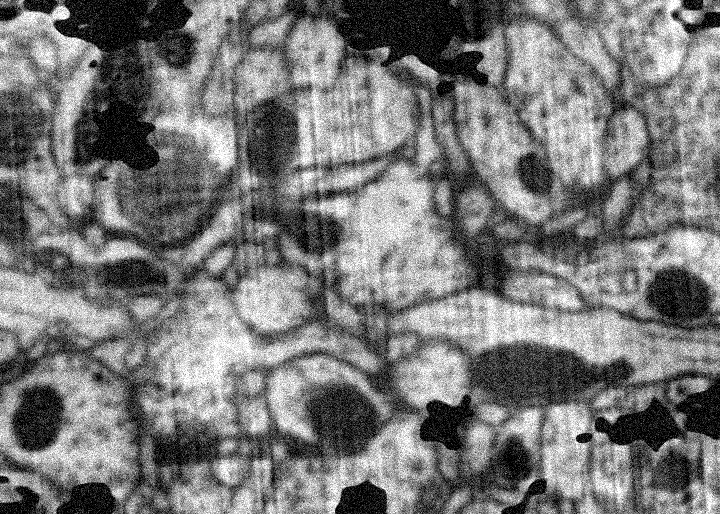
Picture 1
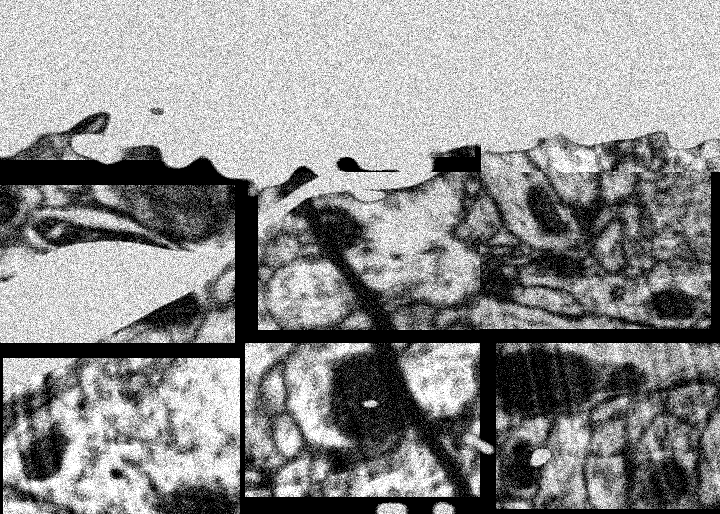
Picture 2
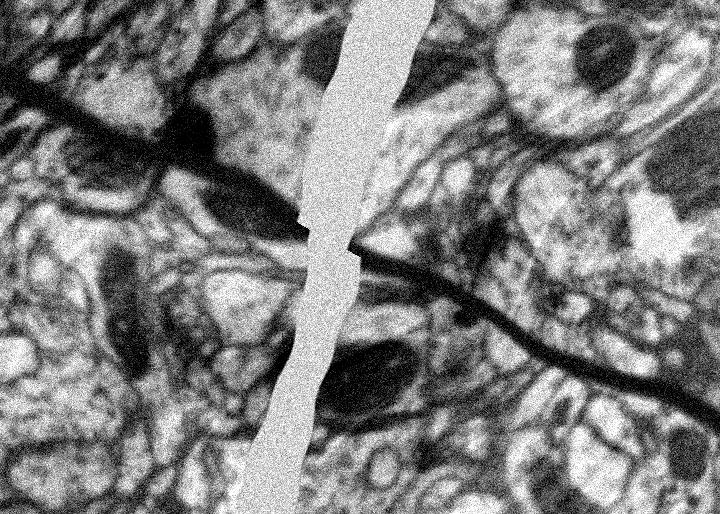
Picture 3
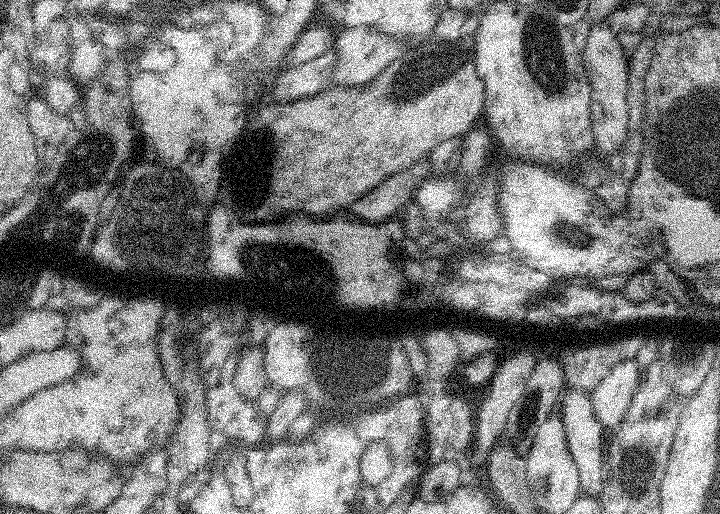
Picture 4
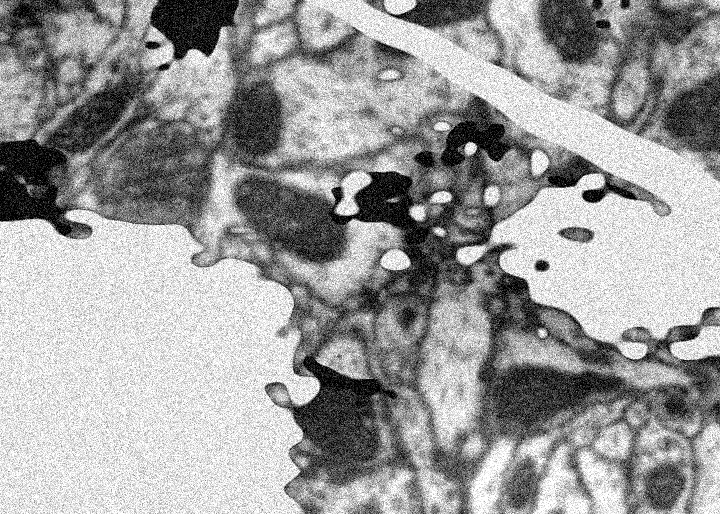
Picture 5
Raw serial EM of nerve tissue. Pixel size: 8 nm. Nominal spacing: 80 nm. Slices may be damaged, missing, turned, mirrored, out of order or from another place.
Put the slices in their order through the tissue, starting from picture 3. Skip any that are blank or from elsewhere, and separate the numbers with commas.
3, 4, 5, 2, 1

